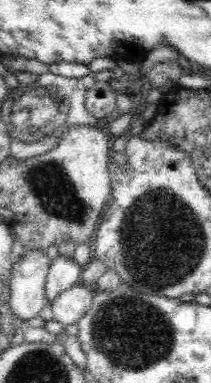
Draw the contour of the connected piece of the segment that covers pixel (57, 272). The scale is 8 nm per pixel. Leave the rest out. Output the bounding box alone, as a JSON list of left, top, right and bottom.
[44,255,82,304]

